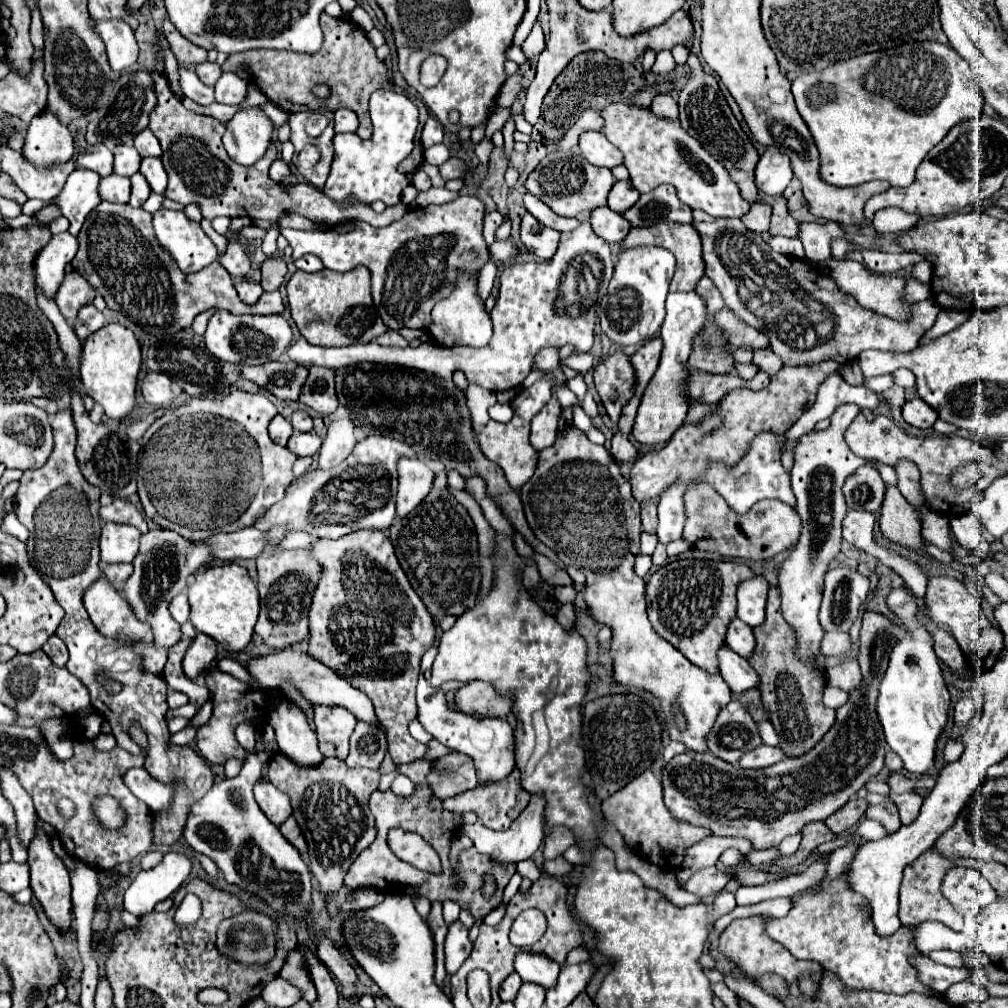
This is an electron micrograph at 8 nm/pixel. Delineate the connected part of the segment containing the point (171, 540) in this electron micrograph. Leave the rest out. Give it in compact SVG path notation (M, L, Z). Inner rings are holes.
M154 529L142 535L140 551L134 559L134 573L130 575L128 583L120 591L128 603L132 603L132 609L136 615L140 615L140 621L150 623L156 647L172 647L180 641L180 623L176 623L168 611L168 603L172 597L182 593L188 587L188 581L192 579L192 573L206 567L212 561L212 555L206 547L192 545L188 539L180 537L176 531L170 529Z

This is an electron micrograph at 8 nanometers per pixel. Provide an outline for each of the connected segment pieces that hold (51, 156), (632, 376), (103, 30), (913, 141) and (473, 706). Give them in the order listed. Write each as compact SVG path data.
M42 111L30 121L28 143L24 145L24 157L36 167L66 163L72 159L74 143L68 127L58 121L52 111Z
M616 351L606 361L598 363L594 367L594 383L610 419L618 423L622 407L636 389L636 373L630 357L622 351Z
M116 19L94 21L94 23L96 23L96 33L102 35L102 39L106 43L108 61L110 61L112 71L116 71L116 73L128 71L138 59L138 43L136 43L130 27Z
M906 43L888 51L834 63L820 73L802 73L794 79L792 93L820 151L820 179L834 187L854 187L874 179L888 181L892 187L912 185L916 169L928 151L936 147L954 125L980 117L986 103L970 63L952 47L940 43Z
M472 681L456 693L456 707L468 715L506 717L512 709L512 699L502 697L488 681Z

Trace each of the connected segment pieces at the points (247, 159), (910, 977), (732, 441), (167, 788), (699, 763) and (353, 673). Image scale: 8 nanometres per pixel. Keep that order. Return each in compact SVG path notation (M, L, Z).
M260 107L242 109L230 121L222 137L228 155L240 165L254 165L272 139L274 125Z
M844 873L838 875L836 879L828 881L828 883L820 883L820 891L816 891L816 893L798 891L796 895L792 895L790 913L782 919L766 917L766 931L772 939L782 943L796 959L814 959L814 961L818 961L822 967L836 973L844 981L846 987L874 989L874 991L884 991L884 993L894 993L894 995L906 995L906 993L914 991L914 993L922 993L922 995L928 995L928 997L938 997L938 999L942 997L940 993L936 993L928 985L922 985L922 981L918 979L916 967L910 963L910 957L922 955L918 951L918 947L914 945L912 927L902 925L890 937L880 937L874 929L874 923L872 923L872 913L870 913L868 899L858 895L848 885L848 877Z
M822 361L810 367L782 367L770 379L766 389L752 391L746 387L736 387L718 401L718 409L706 415L704 423L682 425L660 451L638 457L632 463L630 485L636 501L642 507L642 529L648 533L656 531L656 499L660 499L660 491L664 491L664 487L670 487L680 479L692 479L692 475L700 475L700 471L704 471L712 459L736 463L736 459L744 455L744 449L748 449L752 437L762 431L788 431L788 427L792 427L796 419L800 419L800 415L812 407L822 381L838 369L840 363L836 361Z
M144 767L130 769L124 775L124 783L132 791L132 795L138 797L142 803L146 803L148 809L154 813L168 809L174 797L174 789L176 789L174 783L160 783L152 779L152 775Z
M860 687L852 691L848 703L836 711L836 723L832 725L828 735L824 735L820 743L816 743L816 747L812 747L806 755L784 759L766 769L742 769L714 757L712 753L684 751L682 755L676 755L670 763L664 765L662 771L666 807L680 821L708 827L714 835L720 833L722 837L746 837L752 841L754 849L778 847L784 837L798 833L806 823L822 821L838 811L866 785L870 777L880 773L884 765L886 739L876 715L876 695L878 687Z
M356 531L336 541L318 539L310 551L322 563L324 575L310 607L308 653L372 699L376 715L386 729L388 751L394 763L408 763L412 759L424 757L428 747L412 739L408 733L408 723L416 717L416 683L420 657L432 645L436 637L436 625L426 605L412 589L406 573L402 571L390 539L384 535L384 531Z

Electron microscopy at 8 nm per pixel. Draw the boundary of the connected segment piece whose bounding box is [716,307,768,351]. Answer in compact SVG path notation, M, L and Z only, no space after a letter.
M726 307L716 315L716 321L718 325L726 331L726 337L728 337L728 345L730 345L730 351L736 351L740 345L748 345L752 347L754 351L760 349L760 347L768 347L768 339L764 337L764 333L752 329L750 325L738 321L732 311L728 311Z

